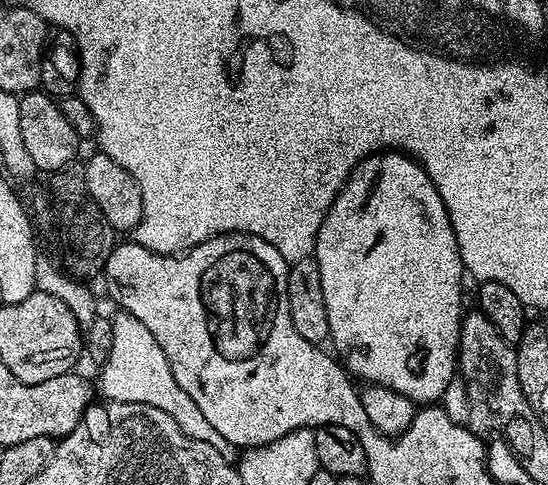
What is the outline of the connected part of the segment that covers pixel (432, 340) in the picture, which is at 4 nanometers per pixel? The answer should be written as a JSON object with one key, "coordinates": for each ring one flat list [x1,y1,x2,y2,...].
{"coordinates":[[382,150,374,152,372,156,366,156,353,169,345,185,341,187,340,194,333,199,332,206,327,210,327,214,319,226,315,259,319,266,319,274,323,278,323,302,327,306,329,340,337,347,336,355,343,361,343,367,350,377,361,382,387,386,399,394,408,396,417,406,429,406,440,401,458,371,457,343,461,337,461,317,463,315,463,307,461,308,463,265,455,238,455,230,449,221,445,203,439,190,426,174,424,166,401,150]]}

